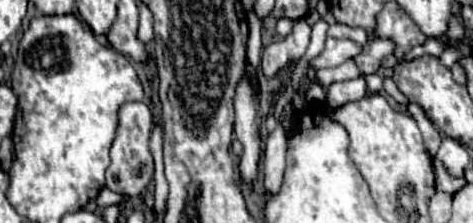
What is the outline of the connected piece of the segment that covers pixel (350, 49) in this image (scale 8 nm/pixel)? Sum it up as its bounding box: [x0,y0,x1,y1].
[310,37,362,69]

